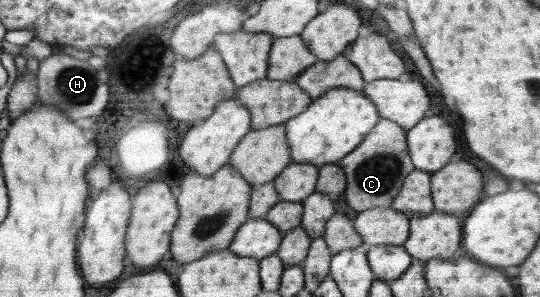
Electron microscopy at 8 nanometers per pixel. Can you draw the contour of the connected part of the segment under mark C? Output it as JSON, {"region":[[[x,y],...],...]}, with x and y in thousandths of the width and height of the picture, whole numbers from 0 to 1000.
{"region":[[[704,401],[669,485],[622,545],[637,576],[643,626],[631,673],[663,717],[687,700],[719,700],[743,646],[767,556],[756,502],[756,444],[726,404]]]}

